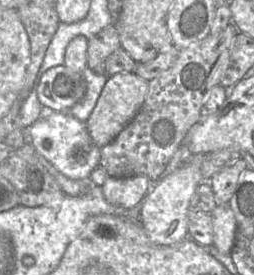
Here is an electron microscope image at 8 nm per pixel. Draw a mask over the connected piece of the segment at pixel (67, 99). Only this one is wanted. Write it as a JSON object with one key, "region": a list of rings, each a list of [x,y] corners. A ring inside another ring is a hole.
{"region":[[[64,65],[51,67],[42,73],[35,92],[42,107],[54,111],[69,111],[86,93],[82,72],[74,72]]]}

